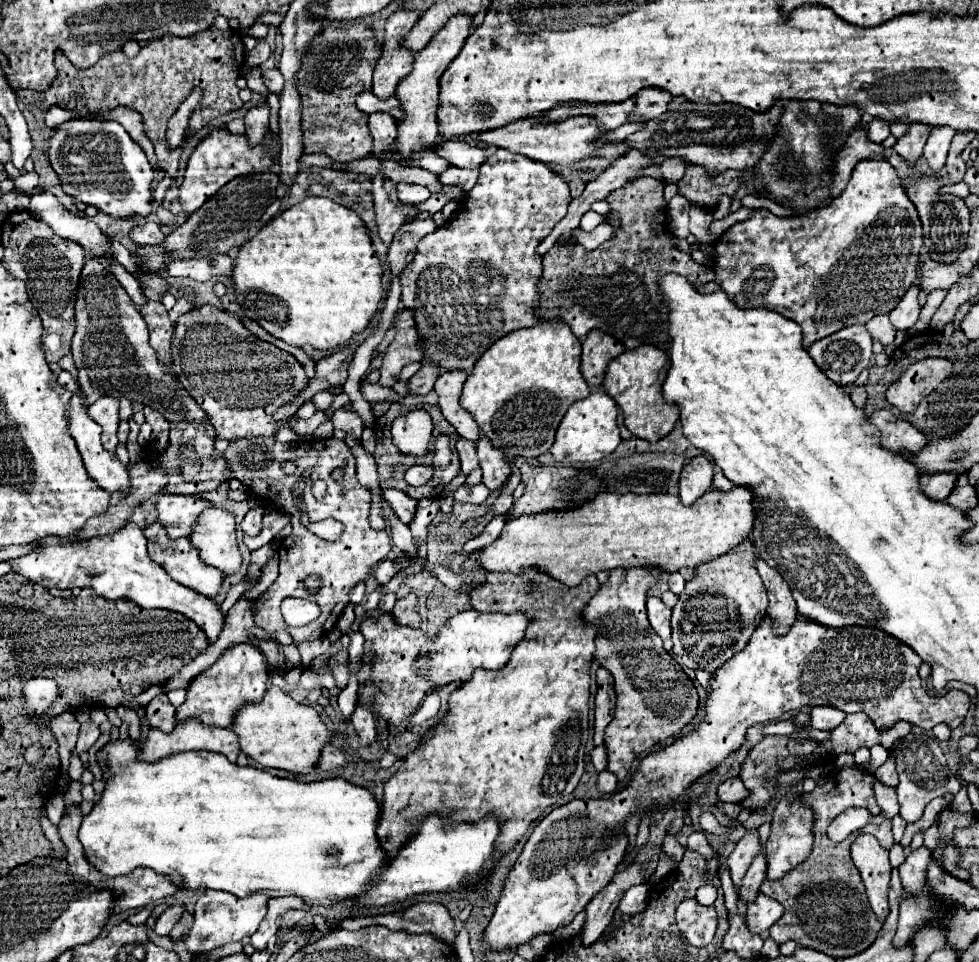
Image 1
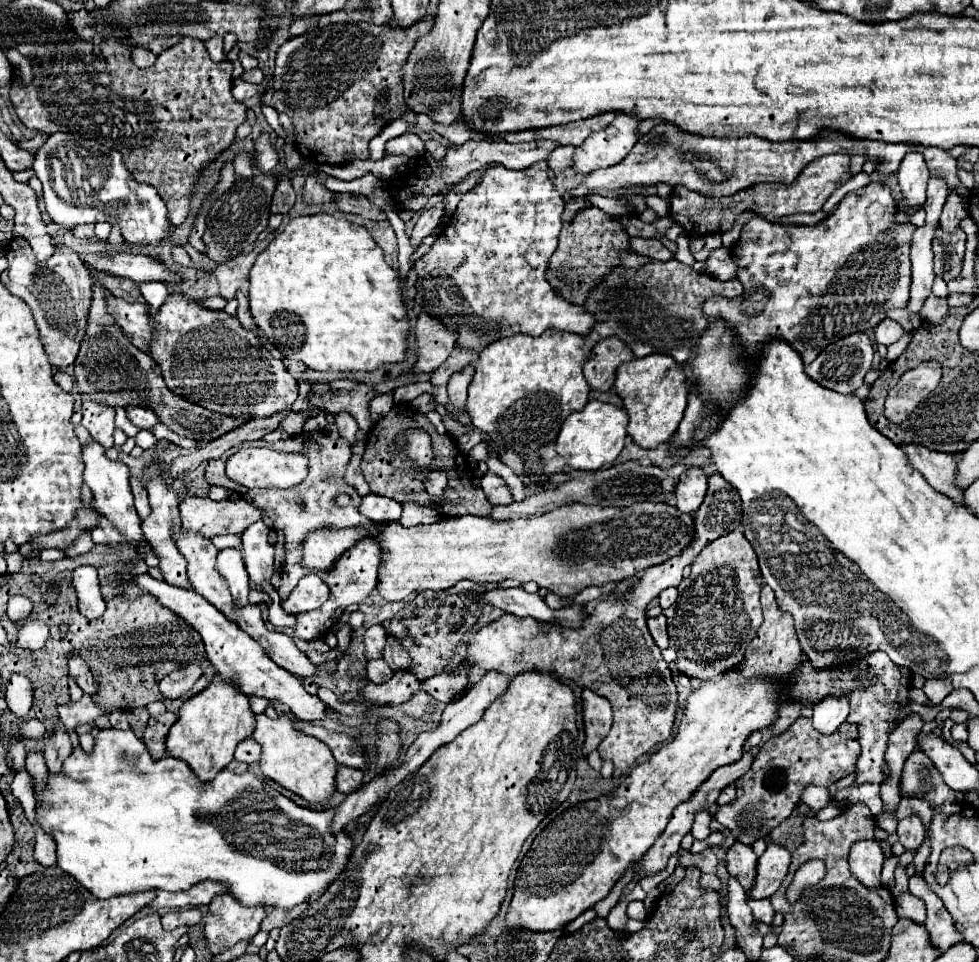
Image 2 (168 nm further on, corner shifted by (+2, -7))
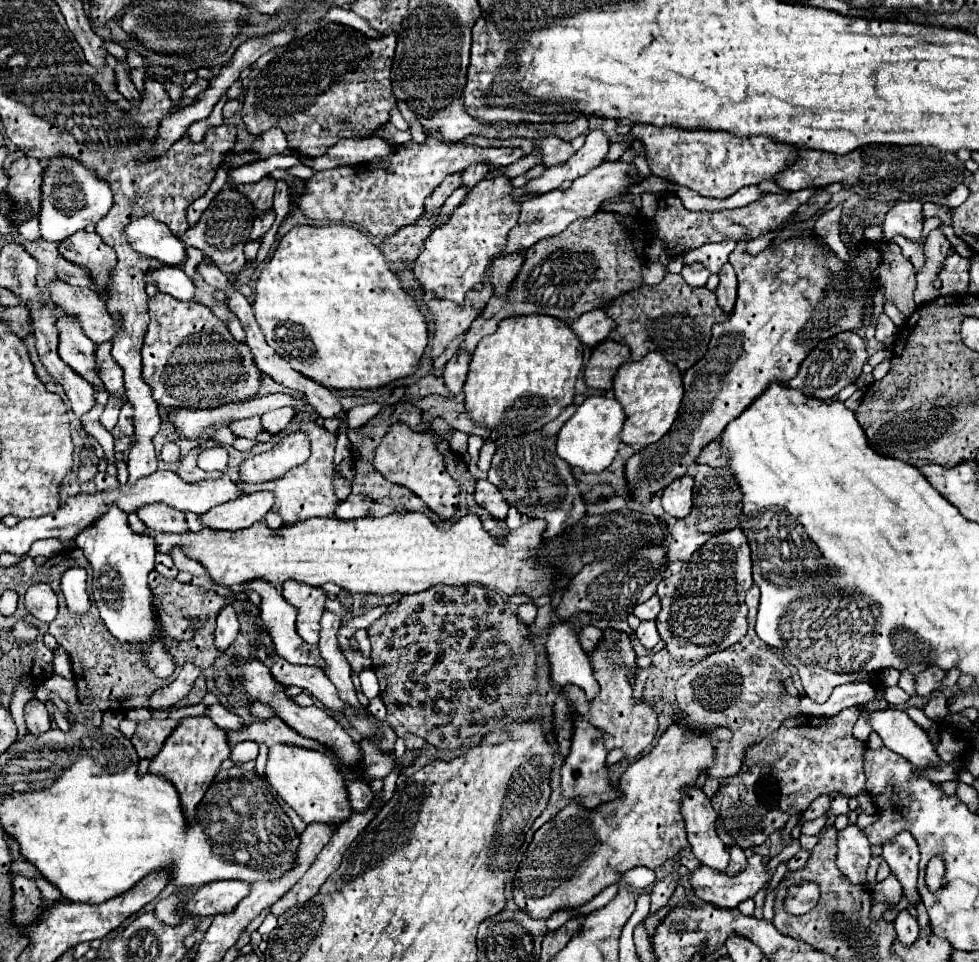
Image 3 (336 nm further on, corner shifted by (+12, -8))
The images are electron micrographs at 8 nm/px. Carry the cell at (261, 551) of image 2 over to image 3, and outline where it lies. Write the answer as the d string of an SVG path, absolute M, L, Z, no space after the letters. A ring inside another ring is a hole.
M256 578L256 580L248 580L242 584L244 590L252 590L252 592L258 592L262 602L260 602L260 620L262 620L262 626L264 630L272 636L272 642L274 642L274 648L278 652L278 656L282 656L284 660L292 662L292 664L308 664L308 666L324 666L320 664L320 654L318 654L318 648L316 646L310 646L308 642L300 640L300 636L296 634L296 628L294 628L294 620L296 620L296 608L292 604L288 604L288 600L280 594L280 590L276 586L272 586L270 582L266 582L264 578Z

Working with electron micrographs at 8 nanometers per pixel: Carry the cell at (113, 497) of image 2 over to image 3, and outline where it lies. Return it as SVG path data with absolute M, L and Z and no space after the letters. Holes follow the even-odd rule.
M110 504L108 512L104 512L94 524L80 532L80 536L76 538L76 546L84 552L84 556L94 568L92 594L108 630L120 642L148 642L148 666L154 670L158 678L168 678L174 670L172 656L166 654L162 642L150 644L160 636L148 586L148 572L154 570L154 540L150 536L136 534L128 524L128 514L124 514L124 510L120 510L116 504Z

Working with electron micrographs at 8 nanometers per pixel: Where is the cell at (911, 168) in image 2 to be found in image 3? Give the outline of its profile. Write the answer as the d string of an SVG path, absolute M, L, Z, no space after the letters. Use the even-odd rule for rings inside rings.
M896 200L884 218L884 238L892 240L896 234L910 240L922 240L922 200Z

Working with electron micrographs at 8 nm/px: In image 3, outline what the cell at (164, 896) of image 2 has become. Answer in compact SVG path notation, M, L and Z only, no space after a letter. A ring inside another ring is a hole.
M212 882L200 886L186 902L184 914L222 914L224 908L236 908L236 904L250 892L250 884L238 882Z

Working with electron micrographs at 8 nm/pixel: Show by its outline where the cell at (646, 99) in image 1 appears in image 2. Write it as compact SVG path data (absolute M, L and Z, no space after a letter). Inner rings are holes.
M618 113L618 117L606 129L592 133L586 143L576 147L572 165L574 171L588 175L594 169L612 167L620 163L638 141L636 129L638 119L634 115Z

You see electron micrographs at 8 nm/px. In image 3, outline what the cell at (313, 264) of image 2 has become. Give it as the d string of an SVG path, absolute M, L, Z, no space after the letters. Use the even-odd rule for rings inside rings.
M294 226L286 232L256 278L252 308L266 342L296 372L326 388L378 388L410 376L428 344L428 326L416 302L402 290L382 252L354 226Z

